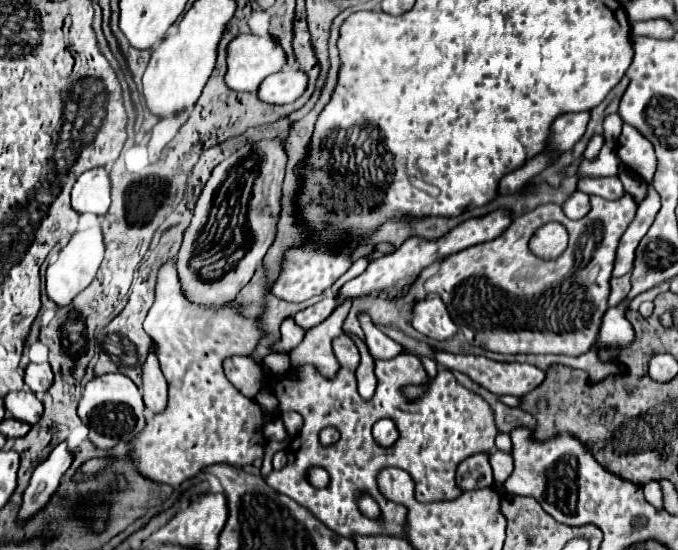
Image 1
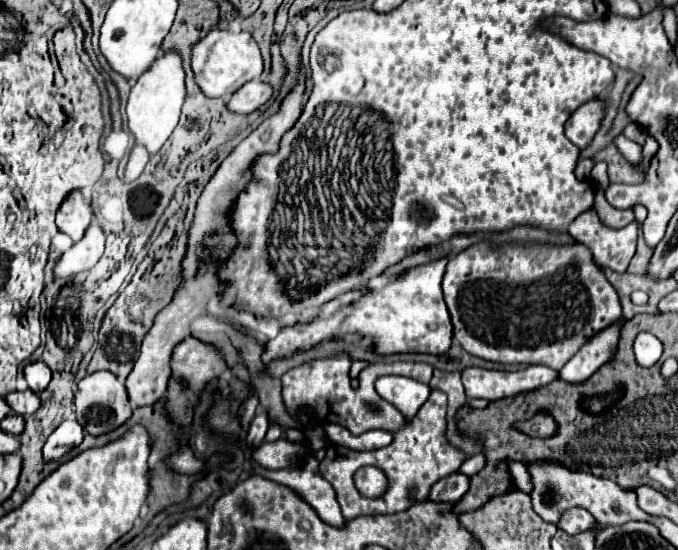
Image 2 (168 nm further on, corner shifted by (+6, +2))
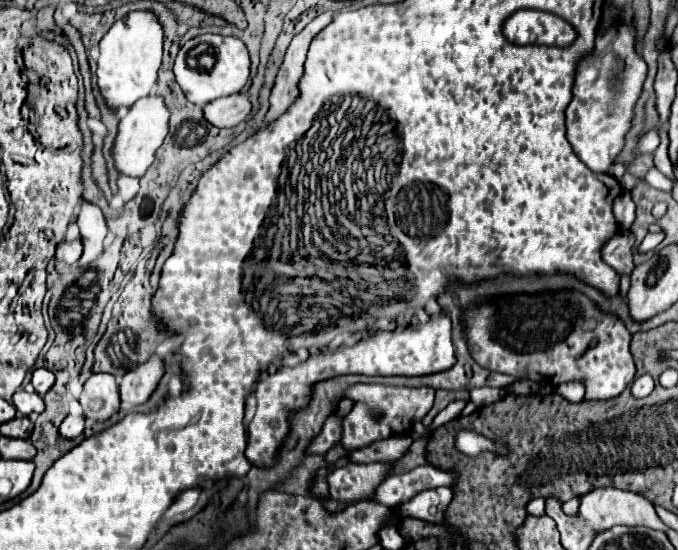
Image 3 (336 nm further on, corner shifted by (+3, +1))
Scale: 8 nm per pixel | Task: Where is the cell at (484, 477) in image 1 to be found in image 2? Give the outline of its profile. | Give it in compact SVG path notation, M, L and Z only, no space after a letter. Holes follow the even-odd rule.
M455 472L455 474L435 482L429 490L427 500L429 502L457 502L467 490L469 490L469 476Z

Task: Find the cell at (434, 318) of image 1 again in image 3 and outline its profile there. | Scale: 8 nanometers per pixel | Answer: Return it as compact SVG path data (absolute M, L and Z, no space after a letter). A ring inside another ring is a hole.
M442 309L440 315L434 315L428 319L428 323L422 325L408 325L404 329L376 329L364 335L360 341L356 341L352 347L338 347L336 351L318 351L308 355L306 361L300 361L294 367L282 365L274 373L264 373L260 377L260 383L256 385L256 399L258 409L254 419L250 421L250 437L246 447L246 457L252 461L252 465L272 465L276 457L276 449L284 443L284 437L288 433L288 421L286 415L292 409L304 407L310 397L310 385L336 377L346 373L362 373L362 375L426 375L436 371L446 371L456 363L454 347L450 341L452 333L452 321L450 315Z

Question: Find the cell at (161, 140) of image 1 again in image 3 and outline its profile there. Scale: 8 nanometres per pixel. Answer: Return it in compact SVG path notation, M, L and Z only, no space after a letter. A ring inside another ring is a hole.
M120 175L120 179L118 179L118 189L120 189L120 195L122 195L124 201L128 201L128 199L132 199L132 197L136 195L136 191L138 191L138 181L140 181L140 179L136 179L136 177Z

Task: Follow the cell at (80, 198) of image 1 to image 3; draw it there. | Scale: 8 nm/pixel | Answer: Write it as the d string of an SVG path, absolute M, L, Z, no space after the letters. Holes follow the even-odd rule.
M76 237L74 241L62 241L56 247L56 259L66 263L76 263L76 259L82 255L82 239Z

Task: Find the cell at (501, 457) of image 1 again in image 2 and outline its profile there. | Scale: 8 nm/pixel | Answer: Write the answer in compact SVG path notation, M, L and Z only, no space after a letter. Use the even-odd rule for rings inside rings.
M473 454L473 456L469 456L469 458L461 464L459 472L473 476L473 474L477 474L483 466L485 466L485 456L483 456L483 454Z

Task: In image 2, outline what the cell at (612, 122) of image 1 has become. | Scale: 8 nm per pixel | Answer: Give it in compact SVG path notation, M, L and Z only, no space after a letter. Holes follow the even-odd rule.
M629 124L629 126L623 130L623 134L625 134L629 140L637 142L639 146L643 146L643 144L645 144L645 136L647 136L647 130L641 128L641 126L637 126L637 124Z

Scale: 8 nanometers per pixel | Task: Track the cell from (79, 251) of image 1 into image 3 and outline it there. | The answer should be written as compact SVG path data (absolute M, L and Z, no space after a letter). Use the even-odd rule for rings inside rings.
M82 201L82 209L78 213L78 227L80 227L82 243L84 243L84 253L78 259L78 265L84 267L94 263L104 251L102 241L104 241L104 235L108 233L108 227L100 207Z

